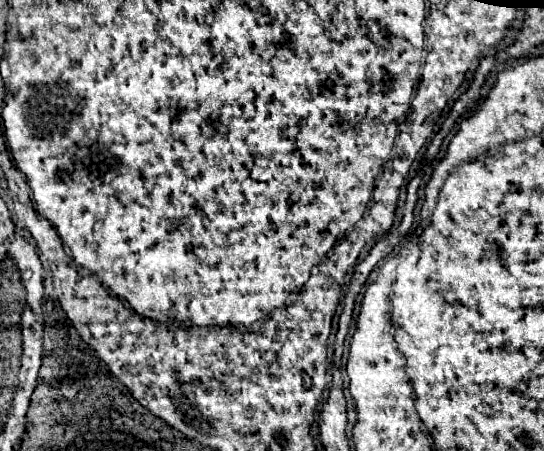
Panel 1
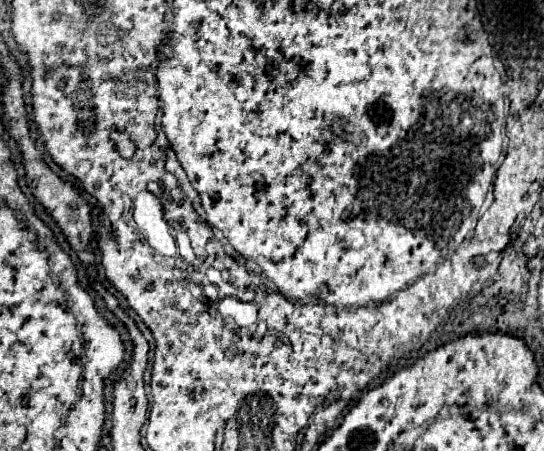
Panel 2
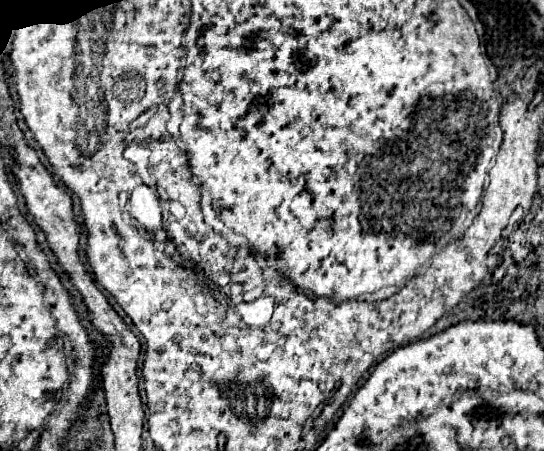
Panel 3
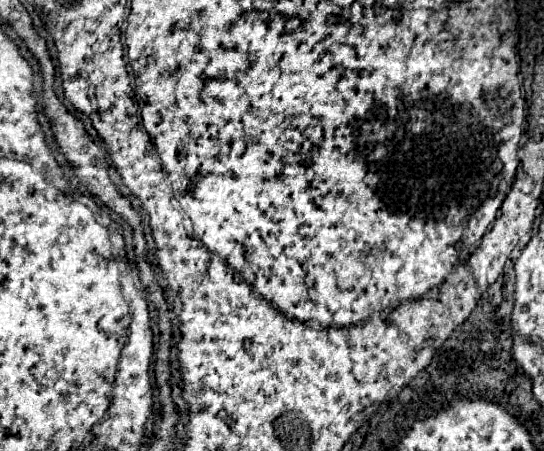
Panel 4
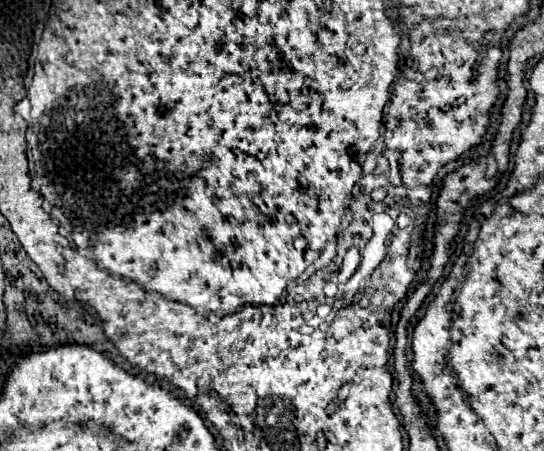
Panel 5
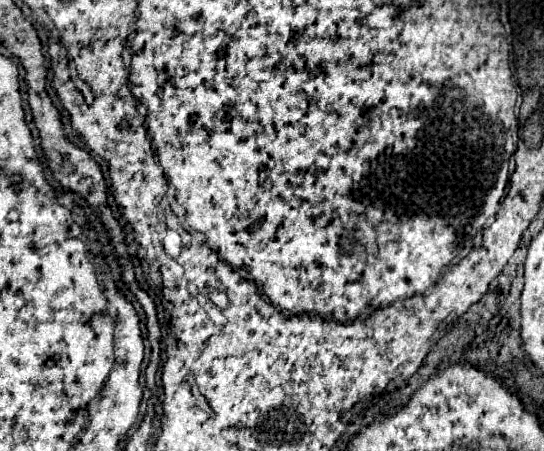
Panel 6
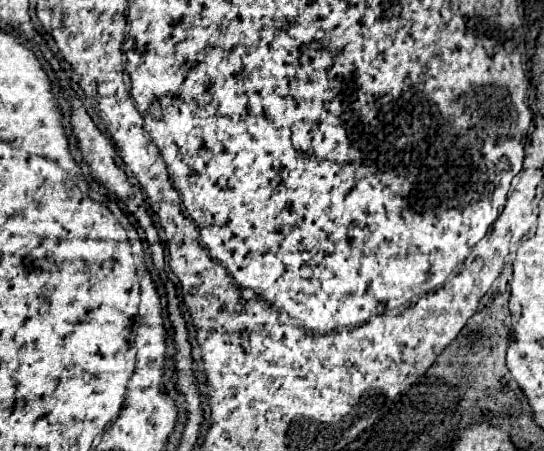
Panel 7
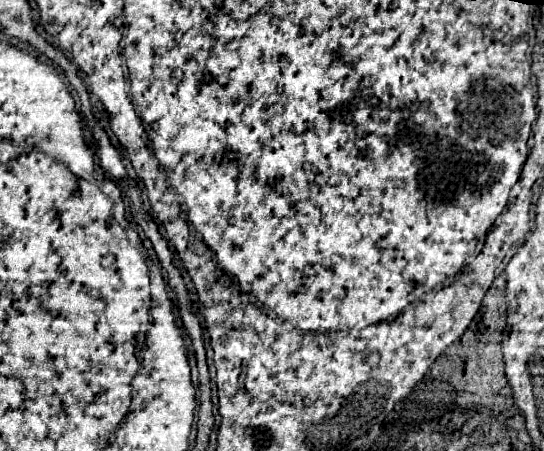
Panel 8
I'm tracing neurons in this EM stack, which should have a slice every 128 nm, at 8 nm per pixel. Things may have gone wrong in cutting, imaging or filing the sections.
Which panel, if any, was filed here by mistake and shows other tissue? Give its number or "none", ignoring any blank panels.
none

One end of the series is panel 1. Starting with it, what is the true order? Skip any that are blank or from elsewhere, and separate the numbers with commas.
1, 8, 7, 4, 6, 5, 2, 3

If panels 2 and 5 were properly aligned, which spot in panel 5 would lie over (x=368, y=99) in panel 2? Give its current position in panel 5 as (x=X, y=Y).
(x=178, y=97)

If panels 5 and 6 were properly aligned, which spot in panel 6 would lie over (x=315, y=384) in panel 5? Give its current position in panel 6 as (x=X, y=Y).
(x=227, y=387)

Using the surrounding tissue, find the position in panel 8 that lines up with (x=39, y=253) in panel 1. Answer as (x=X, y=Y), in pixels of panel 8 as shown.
(x=504, y=253)

